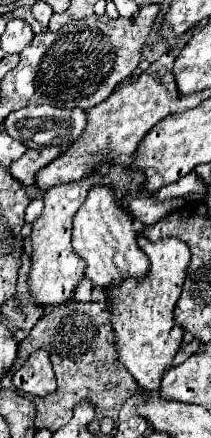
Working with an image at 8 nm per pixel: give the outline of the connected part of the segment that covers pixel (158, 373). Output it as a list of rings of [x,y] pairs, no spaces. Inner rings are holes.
[[[138,236],[138,244],[152,262],[150,274],[142,280],[128,280],[124,286],[120,284],[114,290],[108,290],[106,302],[112,314],[120,362],[134,376],[142,390],[160,392],[162,376],[166,370],[170,370],[184,338],[184,328],[174,320],[174,306],[182,292],[186,268],[190,262],[190,250],[182,240],[176,238],[150,242]]]

